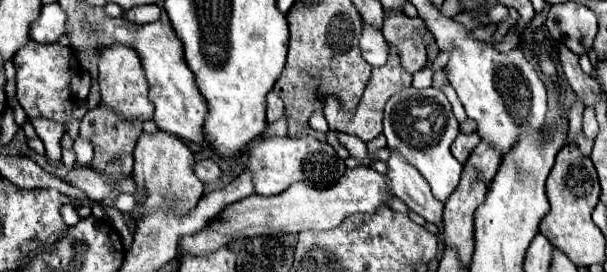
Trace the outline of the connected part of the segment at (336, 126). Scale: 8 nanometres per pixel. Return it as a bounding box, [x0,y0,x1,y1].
[325,46,413,142]

